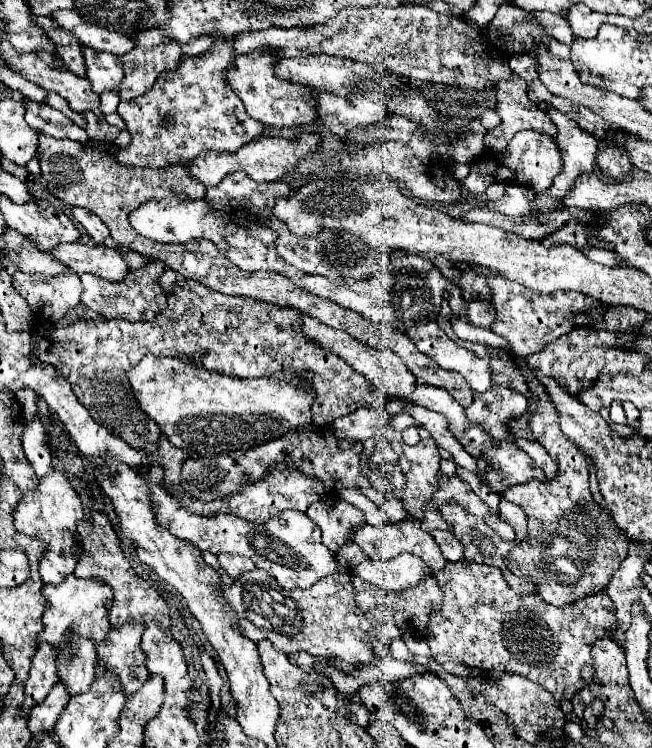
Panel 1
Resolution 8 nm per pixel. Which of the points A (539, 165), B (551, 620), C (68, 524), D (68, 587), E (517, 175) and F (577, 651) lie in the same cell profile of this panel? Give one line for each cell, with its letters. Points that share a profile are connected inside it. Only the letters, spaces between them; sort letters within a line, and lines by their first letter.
A E
B F
C
D

